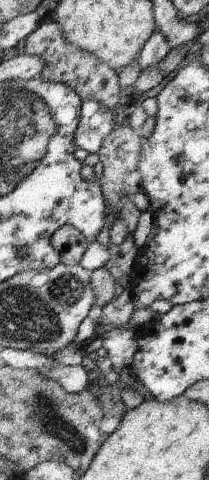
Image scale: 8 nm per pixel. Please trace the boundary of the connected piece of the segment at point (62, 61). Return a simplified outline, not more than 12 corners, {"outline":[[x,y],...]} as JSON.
{"outline":[[55,21],[25,37],[38,79],[67,85],[116,114],[118,75],[68,43]]}

